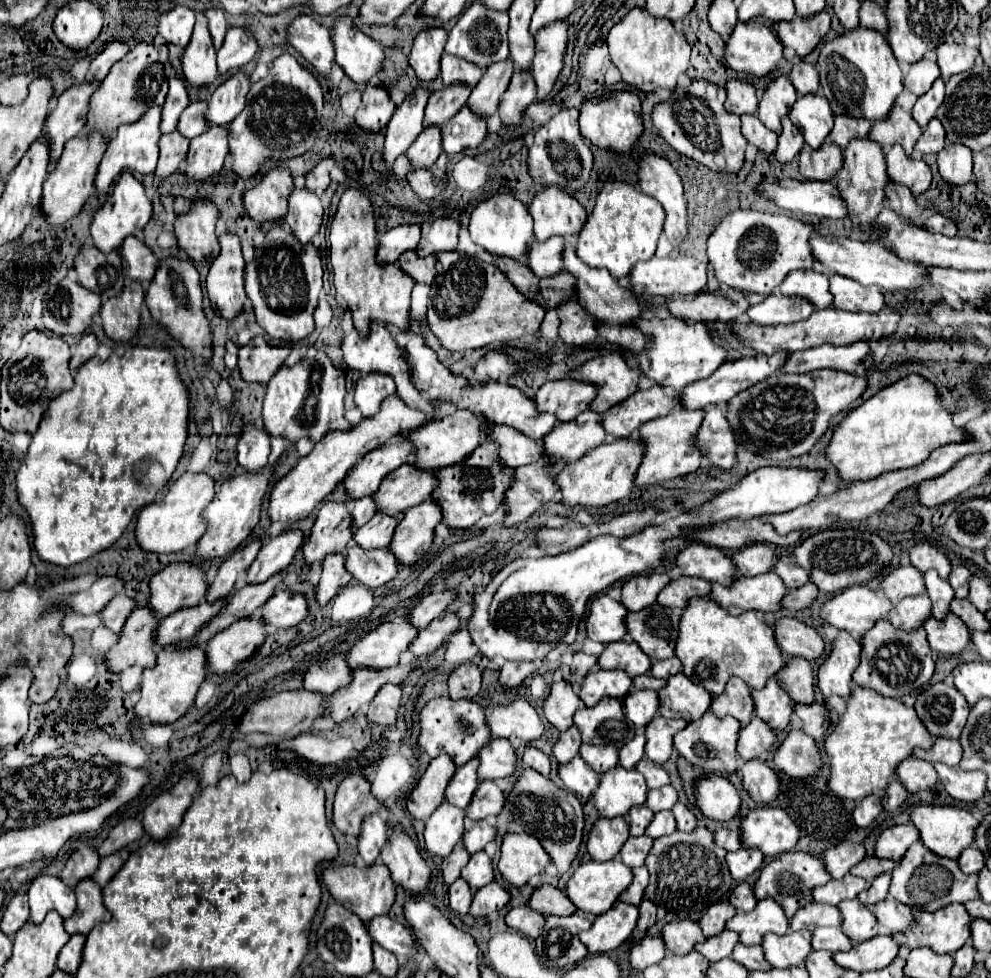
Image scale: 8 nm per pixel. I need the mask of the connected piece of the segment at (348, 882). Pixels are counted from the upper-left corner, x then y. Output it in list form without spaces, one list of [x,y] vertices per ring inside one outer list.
[[[381,861],[373,863],[371,867],[357,867],[357,865],[339,865],[339,867],[325,867],[323,881],[331,893],[331,897],[341,903],[345,909],[351,909],[357,917],[369,923],[377,915],[385,915],[395,901],[395,883],[391,881],[391,871]]]

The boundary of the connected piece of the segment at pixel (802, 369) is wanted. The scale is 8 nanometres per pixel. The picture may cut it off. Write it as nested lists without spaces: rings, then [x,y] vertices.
[[[869,343],[855,345],[819,345],[805,351],[795,351],[783,373],[809,373],[815,369],[843,369],[847,373],[865,373],[865,357],[871,353]]]

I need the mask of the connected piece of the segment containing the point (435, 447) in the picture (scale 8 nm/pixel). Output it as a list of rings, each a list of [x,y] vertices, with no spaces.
[[[457,409],[451,415],[445,415],[437,421],[431,421],[415,431],[409,433],[409,439],[417,445],[415,453],[415,465],[421,469],[441,469],[443,465],[453,465],[457,461],[463,461],[463,457],[471,455],[483,441],[489,439],[489,427],[495,423],[485,421],[485,417],[475,415],[469,409]]]

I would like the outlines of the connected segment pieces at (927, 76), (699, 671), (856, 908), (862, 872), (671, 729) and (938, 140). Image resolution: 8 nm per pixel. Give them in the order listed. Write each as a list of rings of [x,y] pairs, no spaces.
[[[927,51],[923,55],[923,59],[909,65],[909,71],[903,79],[903,85],[915,95],[925,95],[937,77],[939,77],[939,67],[935,61],[935,53]]]
[[[703,597],[691,599],[683,609],[675,655],[683,663],[683,673],[713,695],[723,693],[725,683],[733,675],[743,679],[751,689],[763,689],[765,681],[785,665],[785,659],[775,643],[773,629],[765,625],[755,611],[745,611],[733,617]]]
[[[859,899],[841,901],[837,907],[839,907],[841,917],[843,917],[841,929],[851,941],[859,943],[859,941],[867,941],[867,939],[877,935],[875,915]]]
[[[865,857],[863,861],[859,861],[853,869],[851,869],[851,875],[857,875],[857,877],[863,877],[867,881],[875,879],[879,873],[885,873],[885,871],[891,871],[895,867],[895,861],[889,861],[889,859],[877,859],[877,857]]]
[[[655,717],[647,723],[645,727],[645,757],[655,761],[655,763],[665,763],[671,757],[673,749],[673,735],[683,729],[687,721],[679,719],[665,719],[665,717]]]
[[[931,119],[923,131],[923,135],[919,137],[919,141],[915,143],[915,151],[919,153],[939,153],[945,147],[945,131],[943,125],[939,123],[939,119]]]

